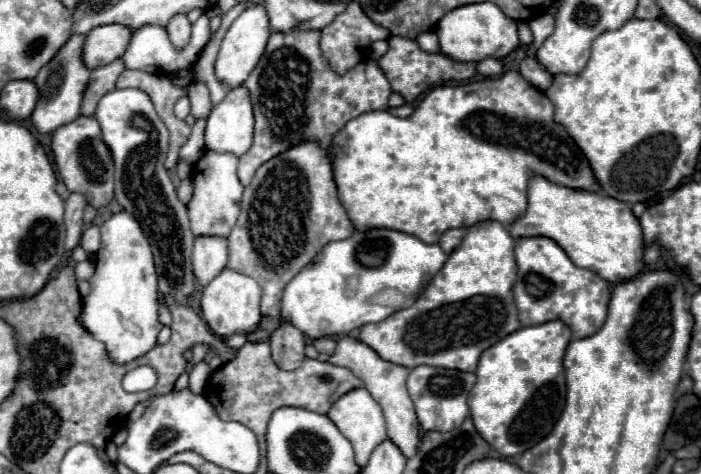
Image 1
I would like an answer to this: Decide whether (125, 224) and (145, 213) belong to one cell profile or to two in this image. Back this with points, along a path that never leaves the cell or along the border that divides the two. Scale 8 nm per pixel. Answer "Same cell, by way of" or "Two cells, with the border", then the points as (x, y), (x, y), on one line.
Two cells, with the border (120, 209), (129, 212), (140, 222), (141, 229), (144, 231), (145, 237), (148, 237), (149, 245), (152, 247), (156, 270)

